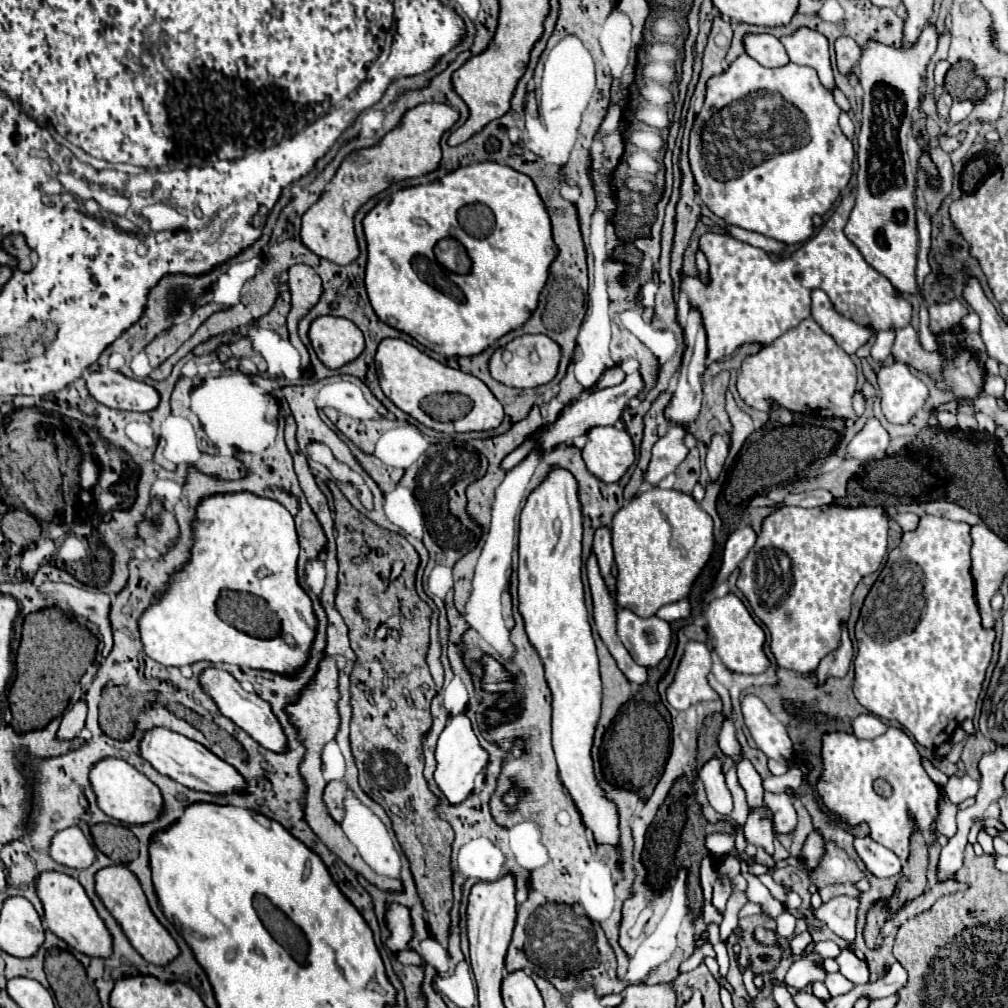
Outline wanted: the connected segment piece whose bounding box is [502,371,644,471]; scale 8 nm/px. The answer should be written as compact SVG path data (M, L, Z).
M634 371L632 375L626 375L626 379L616 385L616 387L608 387L608 389L600 389L600 391L594 391L594 393L584 393L580 397L580 401L574 401L568 409L564 409L564 413L560 413L560 417L546 429L540 429L536 435L532 435L528 441L524 441L524 445L520 445L520 449L512 451L504 463L502 463L502 469L510 471L512 467L516 467L518 463L522 463L526 459L526 455L532 451L532 449L544 449L544 451L550 451L554 449L556 445L560 443L572 443L574 437L578 435L584 435L588 433L590 429L594 427L606 427L606 425L614 425L620 417L622 417L622 411L628 407L630 399L634 399L640 391L644 389L644 381L642 381L642 375L640 371Z

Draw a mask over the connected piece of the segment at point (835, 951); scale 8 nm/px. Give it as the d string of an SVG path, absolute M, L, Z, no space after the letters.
M820 941L814 945L814 949L822 955L822 957L830 957L830 959L836 959L840 955L840 947L834 943L834 941Z

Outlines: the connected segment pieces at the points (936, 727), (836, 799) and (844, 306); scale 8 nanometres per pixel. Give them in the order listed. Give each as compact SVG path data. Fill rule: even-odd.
M924 515L918 529L904 533L900 545L890 551L886 567L872 585L856 623L858 655L854 661L854 695L858 703L882 719L898 721L926 749L940 747L964 719L974 717L976 699L992 657L994 631L980 629L974 579L970 573L970 549L972 537L968 523Z
M888 727L884 735L872 741L860 741L843 732L825 733L821 755L824 771L816 790L824 806L849 827L868 823L870 837L878 837L880 845L896 853L900 861L906 861L910 853L910 835L914 831L926 833L938 819L940 805L940 787L924 771L920 753L910 735L898 727ZM876 777L892 785L890 797L874 793L872 783Z
M844 195L840 205L836 207L834 215L828 219L828 223L822 225L822 229L818 233L812 235L810 241L806 241L792 255L778 257L778 259L772 259L764 249L752 247L750 243L738 241L730 235L706 233L700 237L700 247L704 247L704 253L708 255L712 283L708 287L704 287L702 281L694 279L694 277L684 277L684 283L686 283L690 305L700 305L700 311L704 317L704 327L708 329L708 359L710 361L732 355L744 343L758 343L762 347L774 343L782 333L786 333L788 329L796 327L800 321L810 317L810 293L814 289L826 291L834 309L840 315L844 315L846 319L852 319L864 327L870 327L874 331L896 331L896 329L910 325L910 319L912 319L910 301L904 299L884 275L880 275L876 269L872 269L864 261L862 253L844 237L844 225L850 217L852 207L854 207L854 197Z

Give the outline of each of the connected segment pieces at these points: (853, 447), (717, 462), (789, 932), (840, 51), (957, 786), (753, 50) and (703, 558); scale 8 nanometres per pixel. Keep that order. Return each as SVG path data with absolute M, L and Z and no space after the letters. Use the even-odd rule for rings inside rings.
M870 417L862 431L848 443L844 459L882 459L888 447L888 431L880 425L878 419Z
M716 435L712 439L712 443L708 445L708 453L706 453L706 469L712 475L712 481L718 481L722 469L724 469L724 461L728 457L728 445L726 439Z
M782 913L780 917L776 917L776 931L780 937L790 939L794 935L794 927L796 927L796 919L790 913Z
M840 37L836 41L836 61L838 61L838 71L842 75L850 75L850 71L860 61L860 55L862 49L852 37Z
M952 775L952 777L948 779L948 785L944 787L948 799L950 799L954 805L960 805L962 801L966 801L966 799L970 799L970 797L976 797L978 789L980 789L980 781L974 781L974 779L970 779L968 775L966 775L966 777L956 777L956 775Z
M746 35L744 37L746 53L764 67L784 67L790 63L784 45L774 35Z
M652 487L646 493L640 493L636 499L626 503L614 517L612 523L612 547L614 561L618 565L618 595L616 603L634 611L640 617L652 617L662 605L680 601L688 597L694 581L706 567L714 551L714 521L700 507L700 503L682 491L666 491L660 487Z

